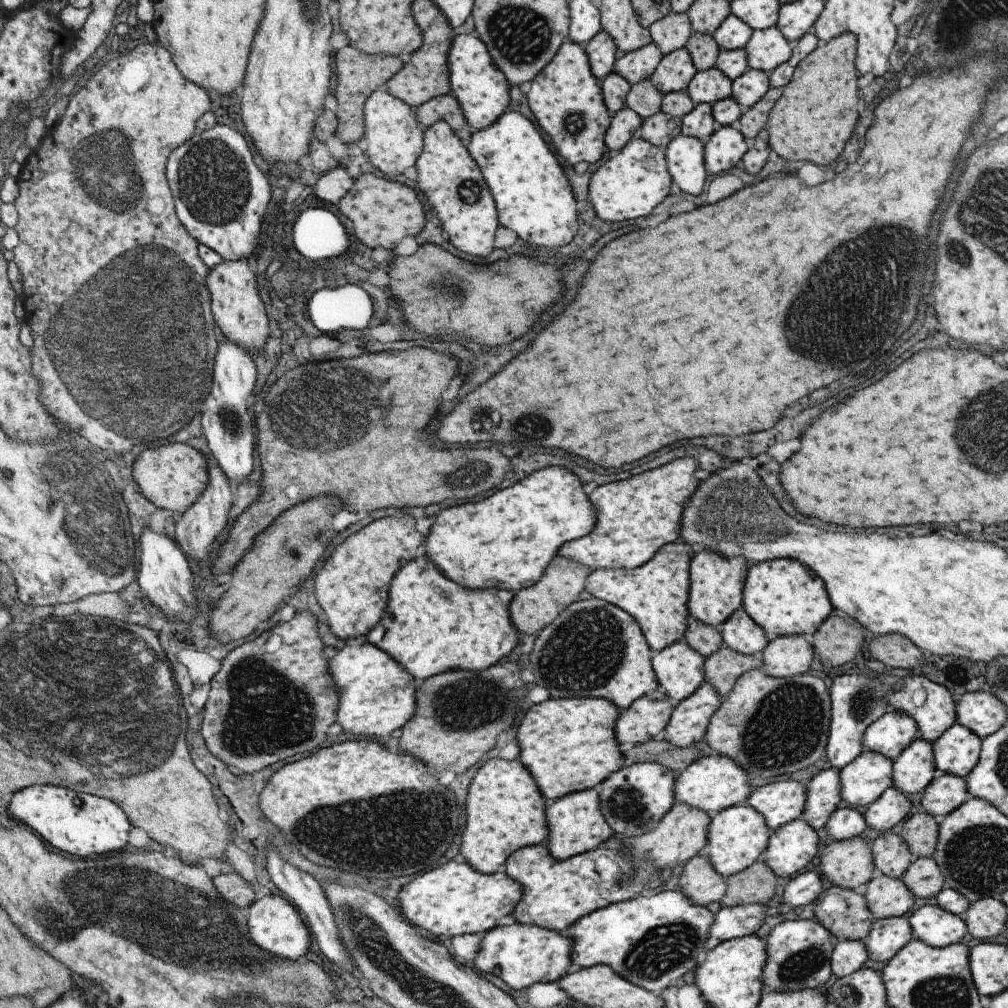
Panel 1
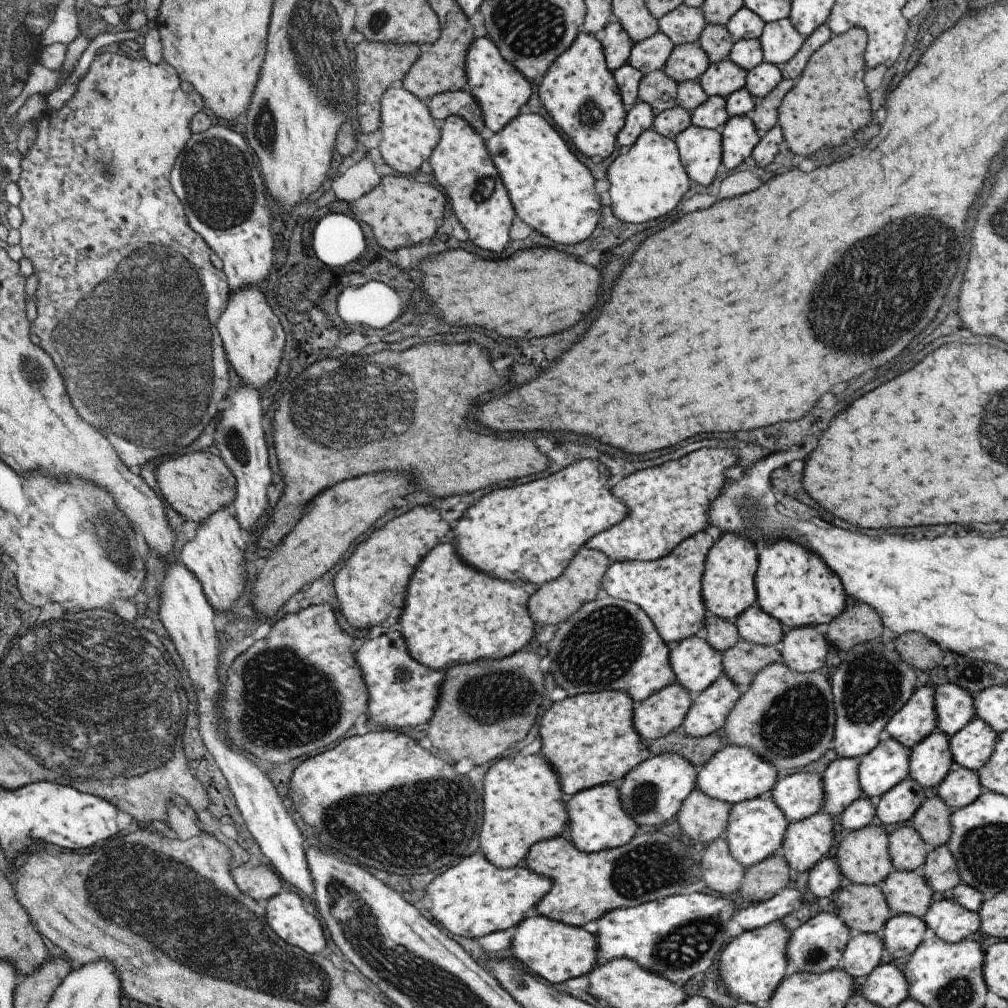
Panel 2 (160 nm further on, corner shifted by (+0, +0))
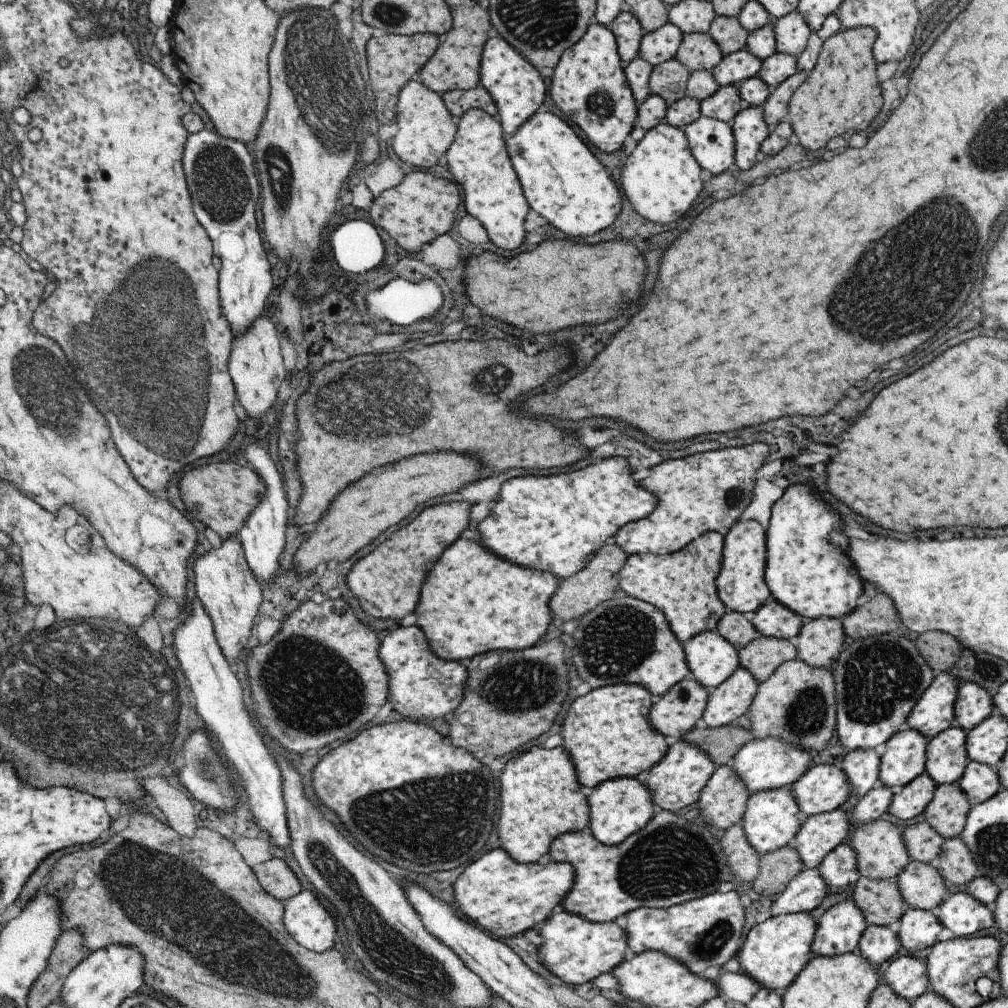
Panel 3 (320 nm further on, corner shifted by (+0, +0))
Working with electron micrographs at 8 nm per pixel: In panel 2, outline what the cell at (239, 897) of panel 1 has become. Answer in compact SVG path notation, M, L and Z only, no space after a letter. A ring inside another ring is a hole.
M253 861L233 867L233 880L237 880L237 888L241 888L247 896L259 902L264 902L283 891L282 880L268 865Z

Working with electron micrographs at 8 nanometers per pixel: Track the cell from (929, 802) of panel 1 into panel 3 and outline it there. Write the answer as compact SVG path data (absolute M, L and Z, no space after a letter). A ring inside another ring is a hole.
M969 761L965 765L957 785L971 805L991 798L1001 789L995 768L977 761Z

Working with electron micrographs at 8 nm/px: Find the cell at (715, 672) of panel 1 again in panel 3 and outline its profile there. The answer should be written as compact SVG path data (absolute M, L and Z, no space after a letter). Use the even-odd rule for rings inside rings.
M757 636L737 652L738 663L753 675L757 683L768 679L781 664L796 658L792 641Z

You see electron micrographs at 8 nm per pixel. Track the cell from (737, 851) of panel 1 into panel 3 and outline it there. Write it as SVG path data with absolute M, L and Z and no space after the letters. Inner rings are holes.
M791 786L751 793L748 796L741 824L750 847L760 855L791 844L803 818Z

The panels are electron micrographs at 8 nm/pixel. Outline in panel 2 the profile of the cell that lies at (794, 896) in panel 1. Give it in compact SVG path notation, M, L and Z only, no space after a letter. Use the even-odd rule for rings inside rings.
M826 857L809 869L805 889L814 897L831 899L844 882L838 862L833 857Z

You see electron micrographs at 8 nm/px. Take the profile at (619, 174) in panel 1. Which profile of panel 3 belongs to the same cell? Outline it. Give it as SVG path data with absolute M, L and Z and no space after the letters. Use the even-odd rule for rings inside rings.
M661 122L650 128L626 156L624 164L619 190L624 199L631 203L633 210L643 218L669 224L697 202L702 190L703 170L696 163L685 133L679 127Z

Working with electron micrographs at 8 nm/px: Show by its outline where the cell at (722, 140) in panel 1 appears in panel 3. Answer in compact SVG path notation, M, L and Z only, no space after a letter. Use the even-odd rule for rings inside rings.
M760 105L740 110L729 123L734 138L734 165L747 170L755 164L761 142L769 134Z

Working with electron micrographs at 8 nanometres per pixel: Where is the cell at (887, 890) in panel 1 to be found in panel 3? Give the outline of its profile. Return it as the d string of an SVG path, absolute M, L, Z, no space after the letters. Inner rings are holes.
M909 861L895 882L907 908L935 911L946 896L946 884L934 863Z

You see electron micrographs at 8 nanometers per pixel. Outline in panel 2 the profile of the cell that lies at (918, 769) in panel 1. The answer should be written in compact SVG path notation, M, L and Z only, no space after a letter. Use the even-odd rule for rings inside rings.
M935 730L911 748L908 774L919 786L923 788L939 786L955 766L948 738L946 734Z

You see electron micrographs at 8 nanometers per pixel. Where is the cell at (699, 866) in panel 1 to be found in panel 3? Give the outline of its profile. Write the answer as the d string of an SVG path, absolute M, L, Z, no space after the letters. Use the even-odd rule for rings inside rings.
M741 822L731 825L721 837L726 866L734 876L729 888L743 889L757 876L760 854L747 842Z

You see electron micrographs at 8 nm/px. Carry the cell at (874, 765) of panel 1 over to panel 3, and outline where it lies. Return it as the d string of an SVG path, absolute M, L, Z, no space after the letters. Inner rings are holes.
M909 728L890 736L879 748L878 784L902 787L923 773L927 743L920 732Z

